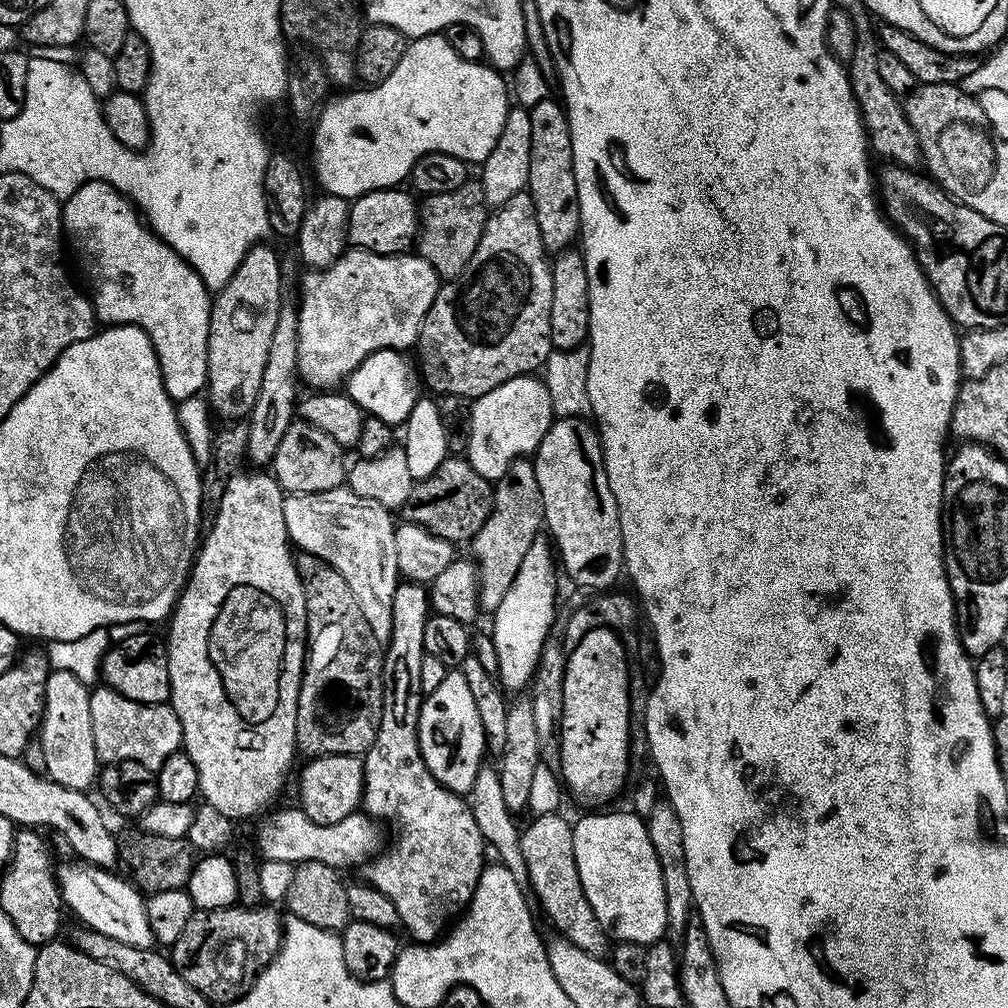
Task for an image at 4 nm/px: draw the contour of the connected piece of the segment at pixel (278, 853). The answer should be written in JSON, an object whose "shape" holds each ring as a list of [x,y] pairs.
{"shape":[[[292,806],[282,809],[269,820],[263,820],[259,821],[260,829],[256,832],[255,851],[264,860],[277,860],[293,866],[302,862],[326,862],[326,866],[344,870],[344,867],[352,868],[355,864],[363,865],[377,851],[377,825],[364,814],[350,815],[330,826],[318,826],[318,822],[310,822],[310,818],[306,818],[302,809]]]}

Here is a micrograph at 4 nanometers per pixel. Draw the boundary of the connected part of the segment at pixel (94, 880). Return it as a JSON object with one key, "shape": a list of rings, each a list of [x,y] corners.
{"shape":[[[83,862],[75,863],[64,864],[61,868],[59,865],[55,869],[55,878],[63,896],[63,907],[68,912],[72,911],[84,923],[81,925],[87,926],[93,932],[118,938],[118,942],[126,942],[130,946],[153,947],[152,927],[144,909],[145,897],[127,879],[119,880],[112,876],[116,874],[111,871],[99,872]]]}

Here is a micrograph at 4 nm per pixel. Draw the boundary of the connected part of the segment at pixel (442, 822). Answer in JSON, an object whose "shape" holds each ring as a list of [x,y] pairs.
{"shape":[[[414,580],[397,583],[392,607],[392,633],[386,642],[384,654],[384,713],[382,722],[378,726],[378,738],[374,738],[374,742],[362,756],[363,811],[377,821],[393,820],[396,823],[397,832],[392,848],[386,849],[384,853],[381,851],[373,855],[363,865],[362,880],[363,883],[382,890],[382,894],[386,894],[390,902],[394,902],[394,907],[398,909],[400,915],[402,928],[405,928],[412,935],[411,939],[416,942],[435,942],[441,939],[445,929],[467,909],[478,886],[478,878],[484,873],[486,867],[484,835],[482,830],[478,830],[478,822],[474,822],[474,814],[470,810],[467,799],[461,793],[443,788],[434,778],[434,774],[430,774],[420,753],[418,722],[425,697],[421,686],[421,667],[425,655],[422,636],[426,634],[429,615],[429,589],[423,583]]]}

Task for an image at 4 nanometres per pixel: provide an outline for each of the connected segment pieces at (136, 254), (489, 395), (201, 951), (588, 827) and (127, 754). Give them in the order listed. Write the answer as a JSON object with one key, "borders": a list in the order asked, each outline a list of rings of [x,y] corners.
{"borders":[[[[92,180],[88,184],[83,184],[69,200],[63,201],[62,204],[62,227],[66,233],[67,239],[70,241],[70,248],[76,251],[76,256],[80,259],[80,264],[84,267],[84,272],[88,275],[88,280],[92,284],[96,284],[96,293],[91,293],[90,299],[93,308],[96,309],[96,318],[101,325],[115,326],[117,324],[133,324],[142,329],[150,338],[150,342],[156,351],[158,358],[158,366],[162,374],[162,382],[166,386],[168,396],[173,402],[179,402],[190,398],[191,396],[199,396],[205,391],[208,383],[208,335],[210,334],[210,310],[212,309],[212,296],[210,290],[202,282],[202,278],[198,278],[198,274],[193,270],[184,259],[177,254],[170,245],[160,239],[147,223],[142,219],[137,207],[123,196],[121,192],[117,192],[109,184],[103,184],[101,180]]],[[[532,374],[516,376],[502,386],[494,386],[494,390],[475,397],[471,405],[472,429],[466,459],[482,478],[493,482],[505,479],[517,458],[528,458],[535,453],[554,419],[550,390],[543,379]]],[[[272,906],[209,908],[193,911],[186,930],[170,946],[172,965],[213,1005],[231,1006],[252,988],[264,967],[280,953],[282,916]]],[[[604,810],[599,814],[584,814],[584,817],[580,821],[575,821],[572,824],[572,837],[574,838],[574,862],[578,866],[578,878],[582,882],[582,890],[586,894],[586,902],[590,902],[590,910],[594,910],[594,918],[598,918],[598,922],[604,928],[604,933],[608,935],[613,941],[616,942],[634,942],[635,944],[643,944],[645,946],[649,944],[654,944],[658,940],[665,939],[666,933],[668,931],[668,914],[666,912],[666,890],[662,890],[662,870],[658,866],[658,854],[654,854],[654,846],[650,846],[650,834],[648,833],[647,823],[641,817],[637,816],[634,811],[626,810],[626,812],[608,812],[612,810]]],[[[107,686],[95,687],[89,696],[94,748],[99,763],[134,761],[155,772],[170,754],[179,751],[183,743],[181,723],[171,705],[136,703]]]]}

